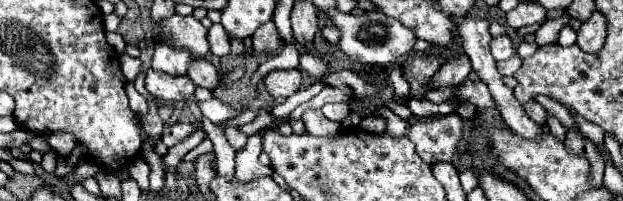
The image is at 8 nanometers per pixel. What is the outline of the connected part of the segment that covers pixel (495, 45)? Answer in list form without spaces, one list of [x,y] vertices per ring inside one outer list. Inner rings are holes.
[[[508,34],[496,36],[496,38],[490,42],[490,48],[492,48],[494,60],[506,60],[506,58],[512,58],[512,56],[516,54],[514,44],[512,44],[512,40],[510,40]]]

